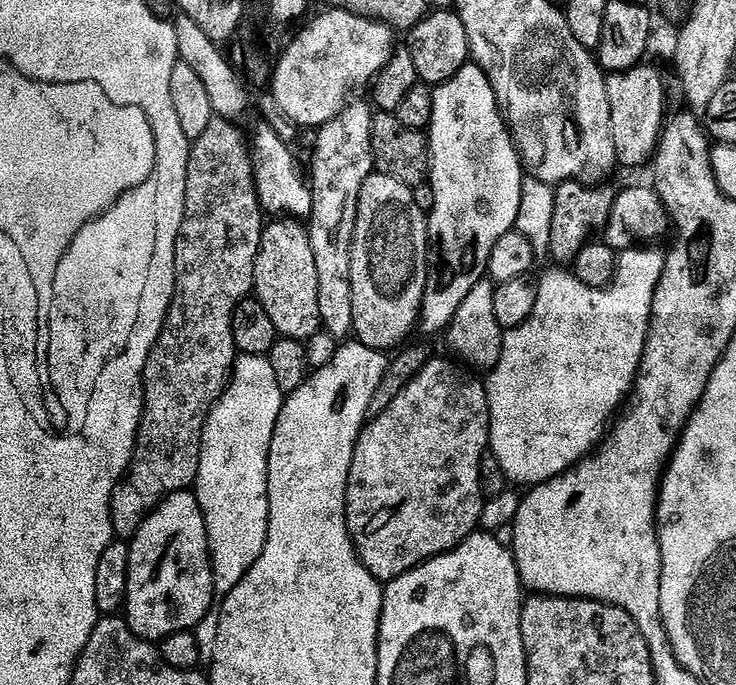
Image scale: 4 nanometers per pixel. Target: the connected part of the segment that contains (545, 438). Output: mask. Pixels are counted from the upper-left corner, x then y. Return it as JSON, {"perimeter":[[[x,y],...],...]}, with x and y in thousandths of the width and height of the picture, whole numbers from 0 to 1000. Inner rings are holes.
{"perimeter":[[[855,365],[841,369],[837,382],[837,404],[822,422],[799,420],[791,412],[785,412],[781,401],[772,394],[750,394],[755,397],[742,399],[739,404],[731,409],[730,444],[717,467],[709,470],[702,479],[692,479],[683,486],[685,504],[682,505],[681,527],[666,543],[660,555],[663,591],[668,612],[666,660],[667,664],[677,669],[682,686],[690,693],[690,699],[697,708],[717,707],[716,709],[727,709],[736,707],[740,701],[750,701],[753,696],[764,693],[765,689],[773,688],[795,670],[817,647],[829,615],[838,606],[840,597],[844,594],[842,582],[846,578],[849,582],[856,566],[856,558],[863,556],[864,543],[870,539],[870,524],[875,521],[875,502],[880,498],[880,476],[886,472],[886,436],[891,428],[897,403],[902,397],[905,378],[901,366],[898,369],[864,366]]]}

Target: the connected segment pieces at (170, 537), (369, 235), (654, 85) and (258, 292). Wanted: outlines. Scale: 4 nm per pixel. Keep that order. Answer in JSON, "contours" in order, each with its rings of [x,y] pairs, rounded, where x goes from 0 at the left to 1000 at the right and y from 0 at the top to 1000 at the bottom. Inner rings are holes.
{"contours":[[[[265,717],[238,718],[231,721],[223,731],[204,749],[193,762],[193,768],[185,775],[175,796],[175,838],[174,838],[174,869],[171,877],[171,904],[174,915],[179,918],[182,927],[190,930],[197,937],[217,937],[224,930],[239,927],[243,923],[260,923],[273,911],[289,892],[291,882],[288,876],[295,874],[293,851],[288,842],[288,807],[283,803],[283,781],[280,780],[280,762],[277,761],[277,747],[272,743],[272,734],[266,731]]],[[[515,254],[500,257],[492,272],[492,283],[486,289],[486,312],[476,382],[478,439],[481,441],[478,485],[488,501],[499,508],[518,511],[538,507],[542,509],[550,501],[548,496],[558,488],[565,467],[568,473],[573,461],[583,390],[582,318],[577,309],[568,307],[568,295],[563,289],[560,274],[534,258]]],[[[871,91],[849,105],[830,107],[823,115],[823,143],[829,149],[829,201],[834,207],[838,241],[844,247],[870,245],[875,238],[879,241],[890,229],[897,213],[897,200],[905,180],[902,117],[897,112],[895,102],[885,99],[880,91]]],[[[375,318],[360,331],[359,340],[353,343],[353,369],[345,388],[345,432],[356,441],[356,447],[361,447],[361,458],[367,458],[376,486],[385,495],[417,499],[424,489],[436,483],[438,474],[432,453],[432,388],[427,388],[424,346],[420,334],[408,327],[412,326],[402,318]]]]}

